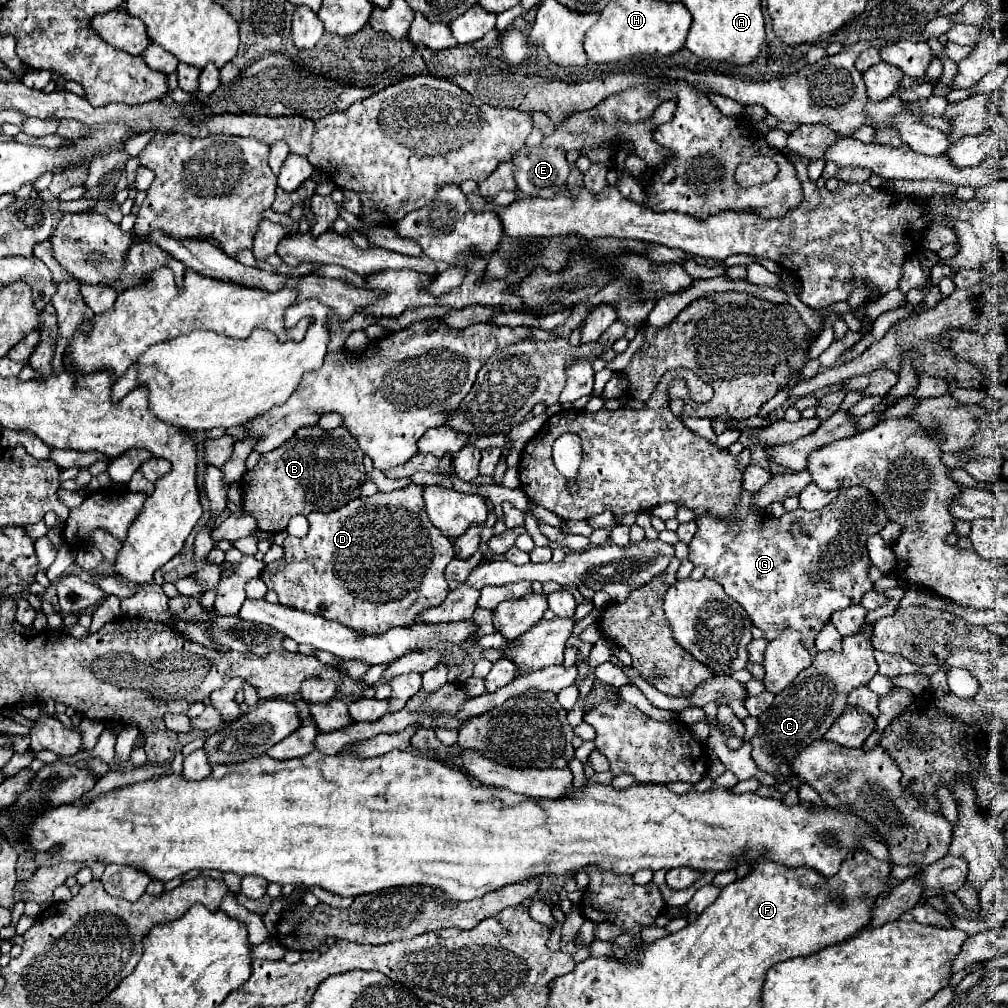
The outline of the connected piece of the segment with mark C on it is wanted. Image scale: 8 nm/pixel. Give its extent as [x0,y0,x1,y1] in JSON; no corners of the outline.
[750,632,878,780]

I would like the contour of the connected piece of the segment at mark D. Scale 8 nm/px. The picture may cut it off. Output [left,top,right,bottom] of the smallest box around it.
[260,484,454,634]

